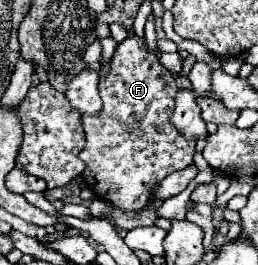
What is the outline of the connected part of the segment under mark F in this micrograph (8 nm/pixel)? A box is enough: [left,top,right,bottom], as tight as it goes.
[80,35,196,211]

